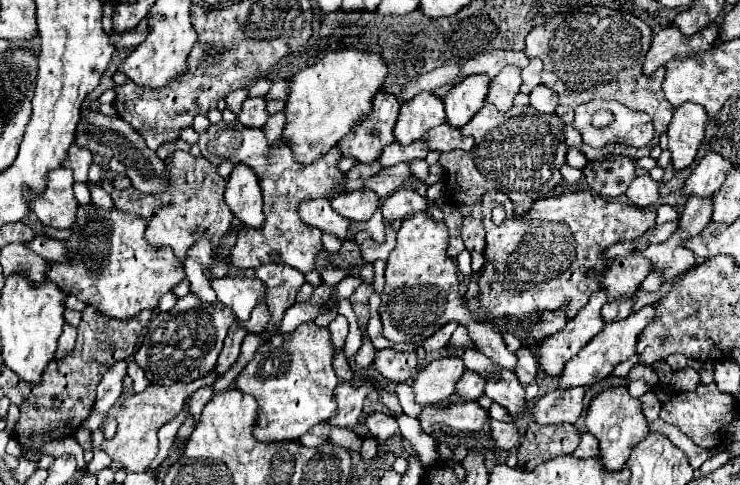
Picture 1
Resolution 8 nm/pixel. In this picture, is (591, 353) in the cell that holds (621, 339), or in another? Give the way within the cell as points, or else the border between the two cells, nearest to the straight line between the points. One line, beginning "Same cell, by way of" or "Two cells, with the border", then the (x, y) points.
Same cell, by way of (600, 345)

